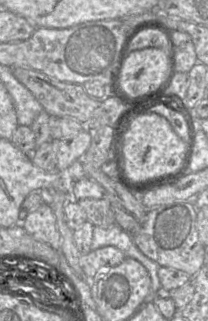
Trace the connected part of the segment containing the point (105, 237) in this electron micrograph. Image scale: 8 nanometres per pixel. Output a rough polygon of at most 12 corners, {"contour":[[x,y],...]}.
{"contour":[[117,224],[94,226],[91,250],[118,248],[146,268],[151,285],[144,303],[162,287],[160,266],[145,256],[132,236]]}

